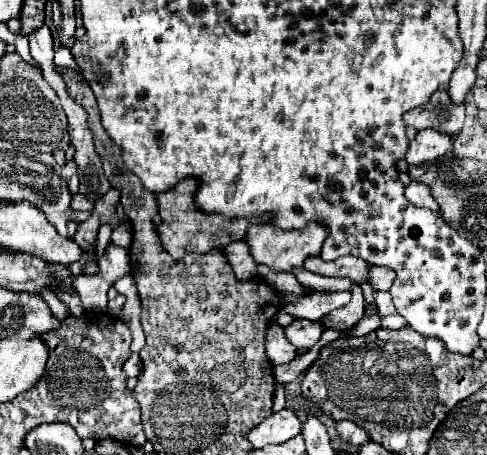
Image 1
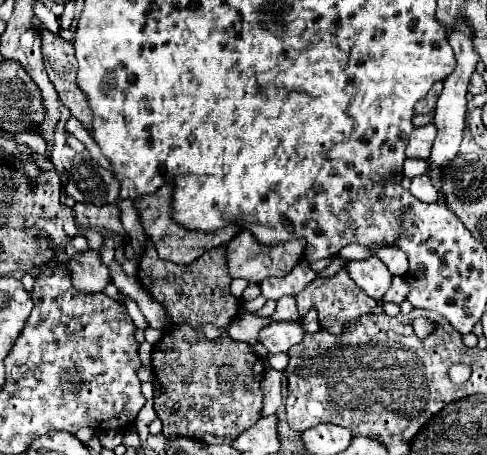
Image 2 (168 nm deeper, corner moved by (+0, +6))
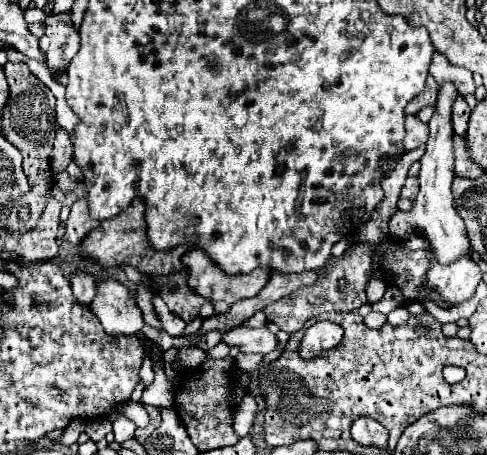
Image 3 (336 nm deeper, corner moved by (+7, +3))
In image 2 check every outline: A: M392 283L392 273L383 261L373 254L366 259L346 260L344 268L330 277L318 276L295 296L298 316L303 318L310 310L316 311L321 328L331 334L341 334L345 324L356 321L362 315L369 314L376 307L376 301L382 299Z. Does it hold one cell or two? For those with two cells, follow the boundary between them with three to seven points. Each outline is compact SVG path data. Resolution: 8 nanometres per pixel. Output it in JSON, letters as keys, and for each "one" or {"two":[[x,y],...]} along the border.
{"A":{"two":[[344,268],[343,270],[347,275],[376,300]]}}

